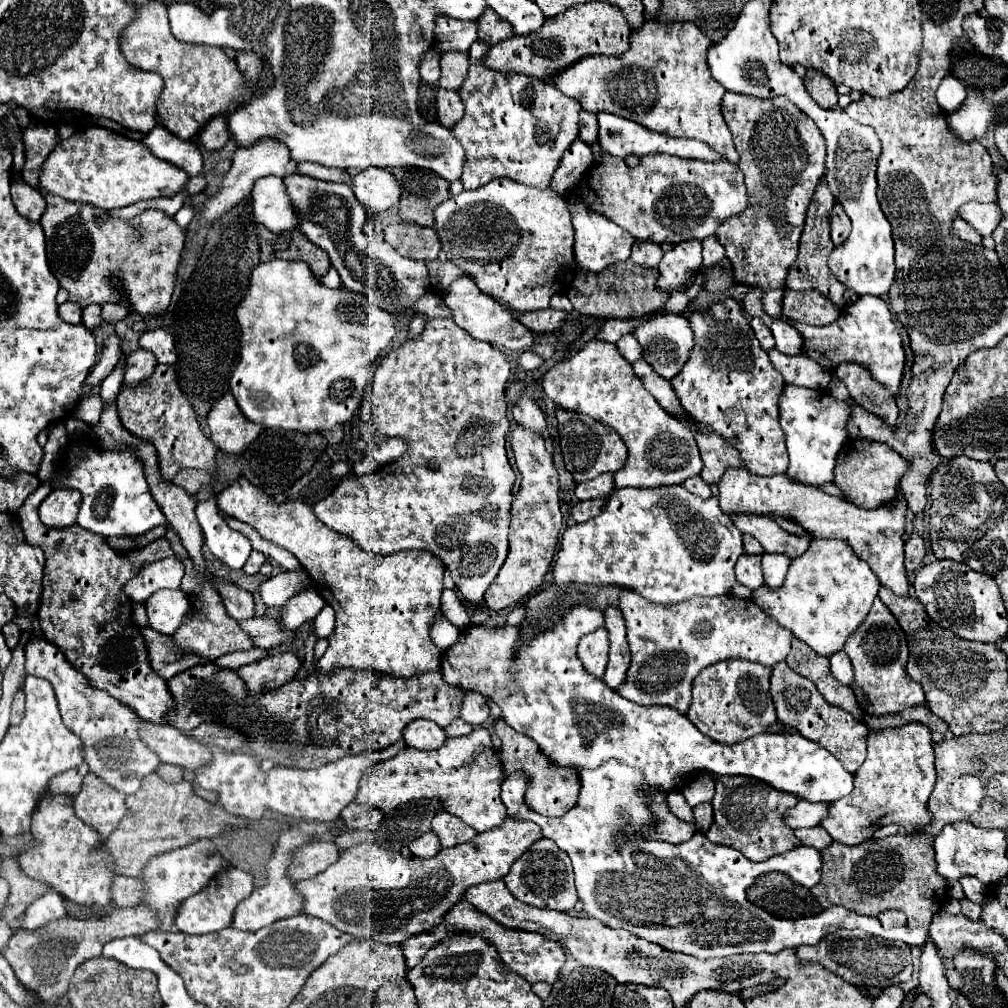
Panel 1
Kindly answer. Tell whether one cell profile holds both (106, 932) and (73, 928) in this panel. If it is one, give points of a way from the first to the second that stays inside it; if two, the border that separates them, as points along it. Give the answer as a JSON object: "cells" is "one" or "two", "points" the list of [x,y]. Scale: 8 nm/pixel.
{"cells":"one","points":[[90,932]]}

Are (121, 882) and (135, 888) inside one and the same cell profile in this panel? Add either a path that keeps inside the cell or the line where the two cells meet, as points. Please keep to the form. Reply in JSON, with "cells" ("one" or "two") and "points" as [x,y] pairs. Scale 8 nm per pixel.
{"cells":"one","points":[[128,884]]}

